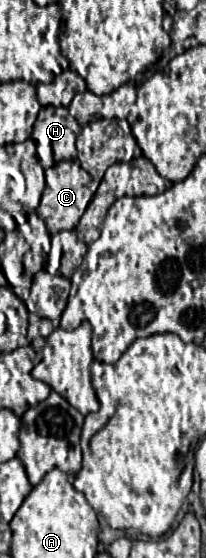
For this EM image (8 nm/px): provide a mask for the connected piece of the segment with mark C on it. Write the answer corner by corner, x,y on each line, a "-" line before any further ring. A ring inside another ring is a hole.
68,160
54,164
46,170
46,190
42,194
40,206
36,208
38,216
46,222
50,234
58,234
62,230
74,230
80,220
80,216
91,202
101,180
94,180
77,160

